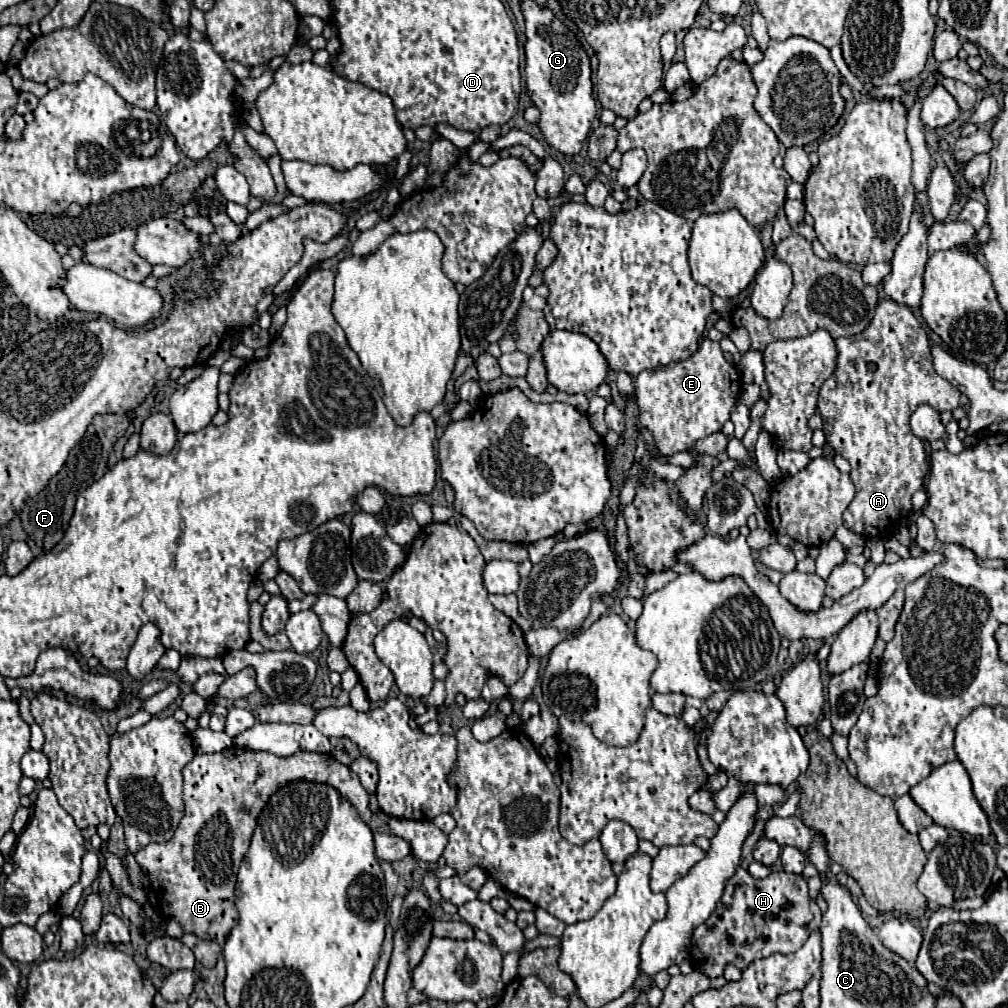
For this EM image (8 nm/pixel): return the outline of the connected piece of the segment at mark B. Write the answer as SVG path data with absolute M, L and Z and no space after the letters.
M238 746L218 754L196 754L184 768L186 812L172 842L148 844L134 854L148 878L148 890L166 904L164 908L158 906L156 912L180 922L184 932L216 940L222 946L230 928L238 924L238 910L234 906L236 874L248 852L258 814L282 784L294 780L330 784L344 800L354 804L366 824L370 822L368 792L362 788L358 776L330 754L296 752L290 758L278 758L268 752L250 752Z

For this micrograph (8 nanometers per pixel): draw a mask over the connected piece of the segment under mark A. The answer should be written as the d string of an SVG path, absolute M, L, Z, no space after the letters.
M882 300L876 308L876 316L870 326L856 336L836 340L836 370L822 384L818 396L818 412L824 420L824 434L836 454L846 458L852 466L850 480L856 486L856 498L844 512L844 526L864 538L888 538L898 528L902 516L914 514L912 494L924 484L924 476L930 470L928 452L924 442L910 432L910 414L920 404L930 404L936 410L956 410L960 392L948 380L938 376L932 366L930 340L922 330L912 310L894 300Z

